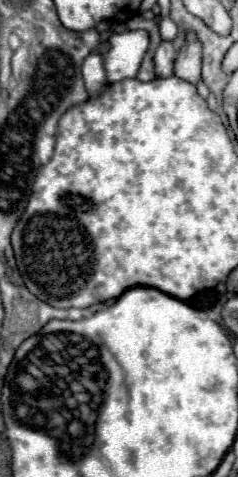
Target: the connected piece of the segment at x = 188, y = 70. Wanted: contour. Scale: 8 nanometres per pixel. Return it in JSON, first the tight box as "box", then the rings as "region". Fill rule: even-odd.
{"box":[173,30,201,84],"region":[[[193,30],[185,34],[185,44],[177,54],[173,74],[191,84],[201,80],[201,42]]]}

